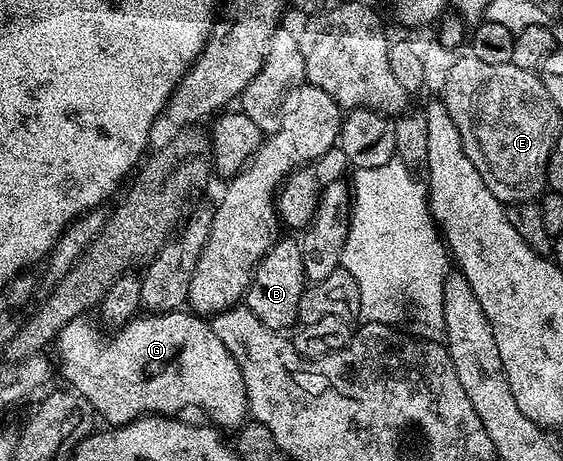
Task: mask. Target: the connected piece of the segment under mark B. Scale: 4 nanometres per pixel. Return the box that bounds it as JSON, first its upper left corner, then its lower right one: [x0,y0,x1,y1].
[243,238,306,330]

